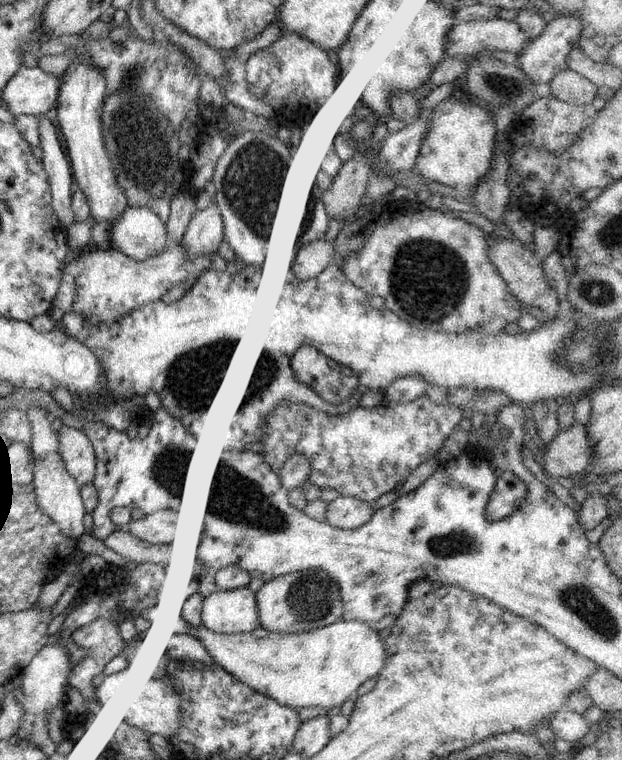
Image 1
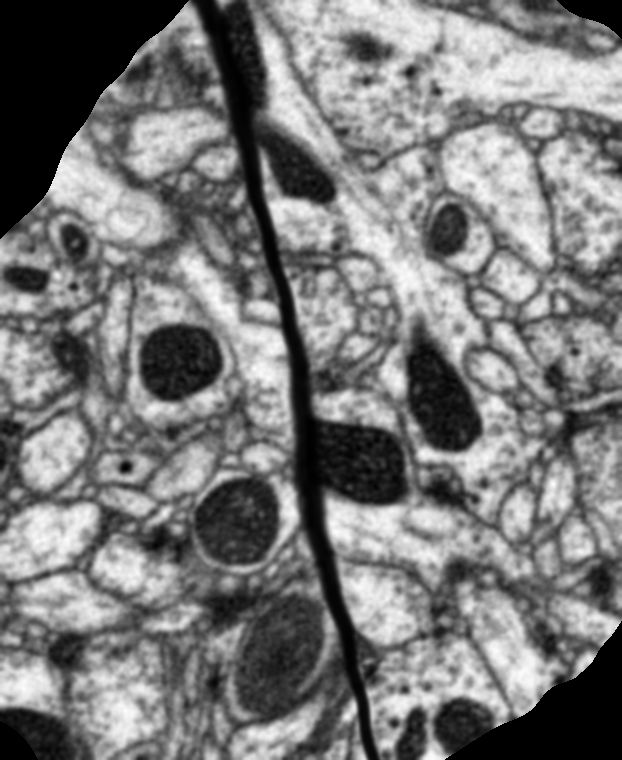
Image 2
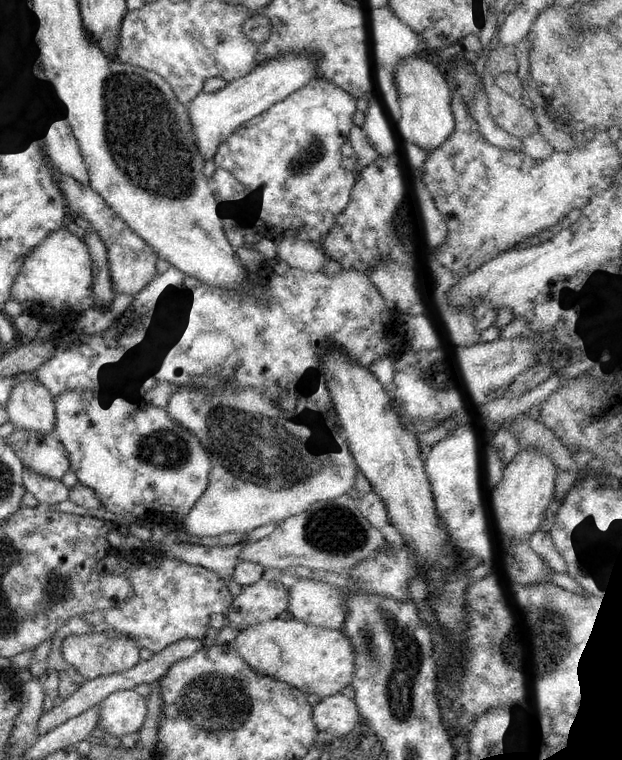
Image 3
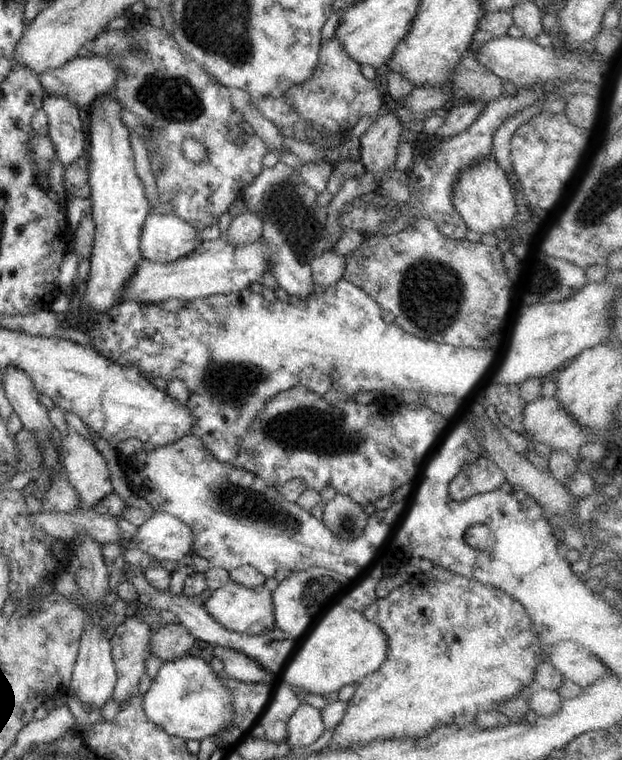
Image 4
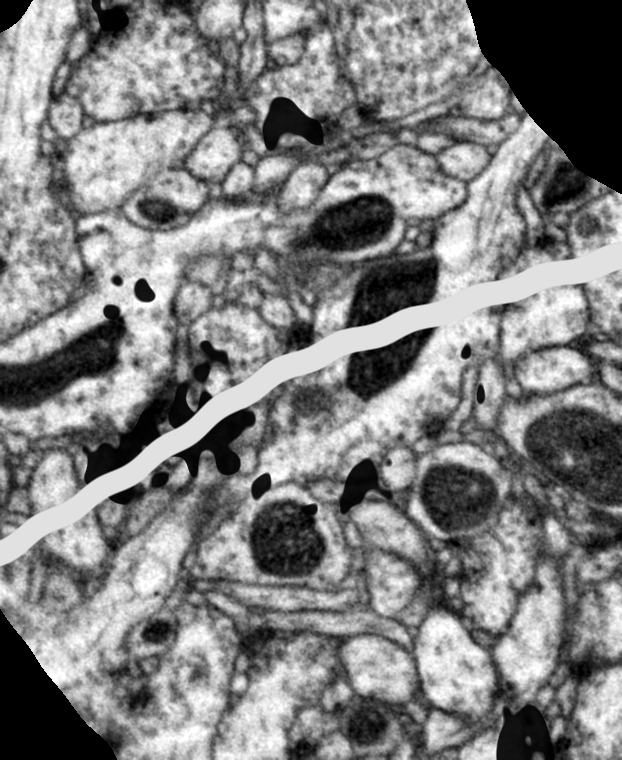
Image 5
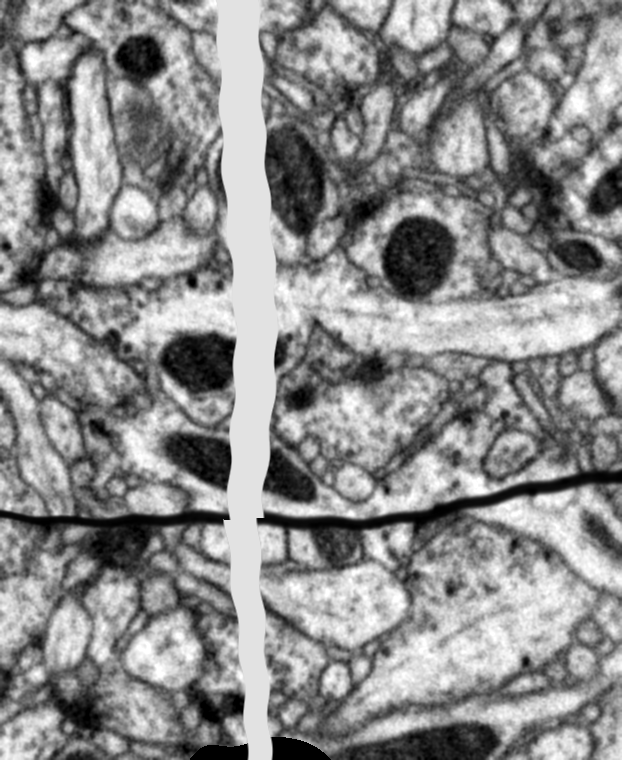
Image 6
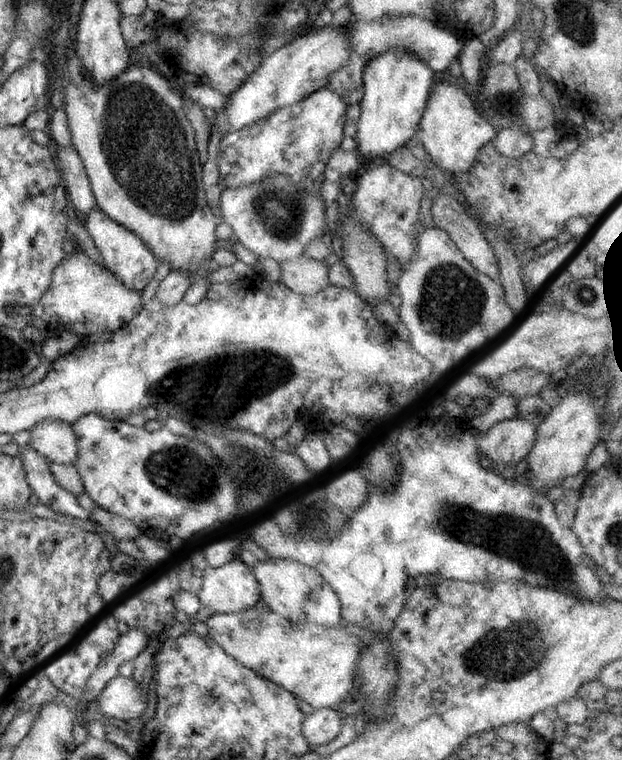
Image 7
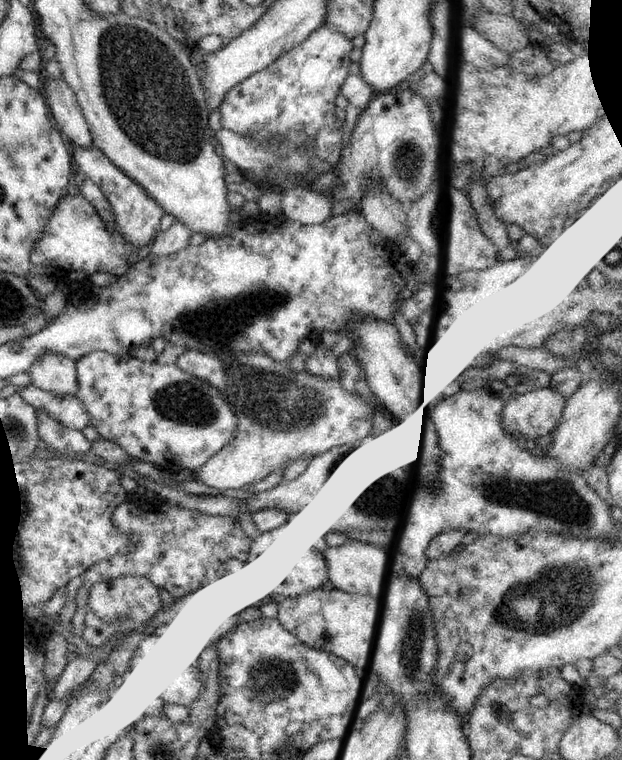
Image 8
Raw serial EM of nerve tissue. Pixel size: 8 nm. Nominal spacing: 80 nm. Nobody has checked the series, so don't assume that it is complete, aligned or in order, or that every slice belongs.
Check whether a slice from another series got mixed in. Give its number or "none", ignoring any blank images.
none

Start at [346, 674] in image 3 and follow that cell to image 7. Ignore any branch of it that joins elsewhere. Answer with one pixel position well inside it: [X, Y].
[316, 665]

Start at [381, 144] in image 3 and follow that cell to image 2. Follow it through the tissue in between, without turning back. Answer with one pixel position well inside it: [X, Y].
[42, 535]

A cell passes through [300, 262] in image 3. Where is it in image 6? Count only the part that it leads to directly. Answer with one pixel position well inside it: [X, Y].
[324, 238]

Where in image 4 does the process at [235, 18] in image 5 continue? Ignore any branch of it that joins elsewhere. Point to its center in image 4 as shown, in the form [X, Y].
[188, 700]

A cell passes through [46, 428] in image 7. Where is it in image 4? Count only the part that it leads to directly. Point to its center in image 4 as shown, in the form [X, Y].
[85, 469]

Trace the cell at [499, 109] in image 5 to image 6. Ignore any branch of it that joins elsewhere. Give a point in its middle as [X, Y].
[1, 432]

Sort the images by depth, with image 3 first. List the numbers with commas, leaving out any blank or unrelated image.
3, 8, 7, 5, 2, 1, 6, 4

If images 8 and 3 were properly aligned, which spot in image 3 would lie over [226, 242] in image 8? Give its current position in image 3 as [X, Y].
[224, 285]

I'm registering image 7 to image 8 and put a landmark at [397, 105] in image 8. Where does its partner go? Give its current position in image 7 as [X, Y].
[388, 181]

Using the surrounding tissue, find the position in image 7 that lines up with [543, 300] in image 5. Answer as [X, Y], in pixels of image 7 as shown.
[90, 309]

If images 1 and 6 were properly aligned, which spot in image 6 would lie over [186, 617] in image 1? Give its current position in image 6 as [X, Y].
[187, 551]

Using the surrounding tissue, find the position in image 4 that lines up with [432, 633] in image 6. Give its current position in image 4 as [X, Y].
[404, 679]

